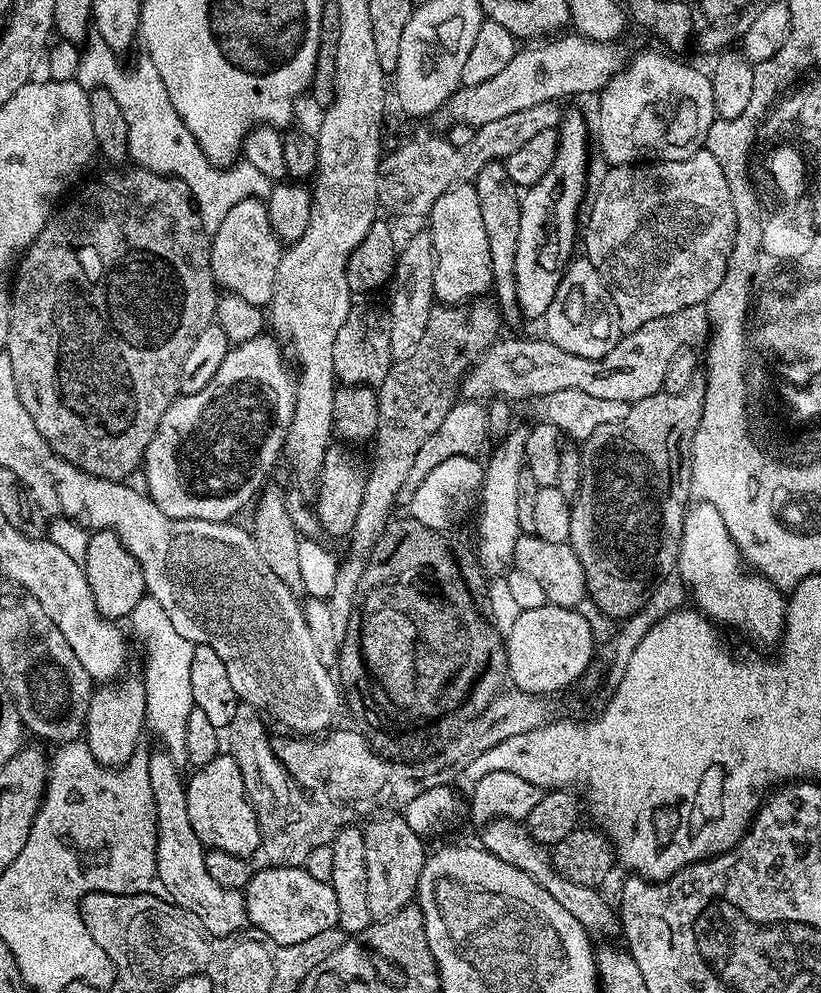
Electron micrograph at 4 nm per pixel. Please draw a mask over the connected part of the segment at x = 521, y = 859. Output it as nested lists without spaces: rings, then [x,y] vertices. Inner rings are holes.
[[[492,820],[483,825],[479,831],[479,847],[490,854],[494,854],[494,858],[502,858],[502,862],[528,874],[534,882],[538,882],[538,886],[542,886],[542,890],[546,890],[546,894],[550,894],[550,898],[555,898],[568,913],[574,914],[574,918],[578,918],[578,922],[589,934],[596,934],[600,928],[604,938],[612,938],[608,936],[617,935],[620,932],[617,909],[613,905],[611,908],[599,896],[601,893],[597,889],[590,886],[578,886],[578,882],[570,882],[570,878],[558,874],[558,870],[552,865],[549,849],[534,838],[530,838],[530,834],[523,823],[515,820]]]

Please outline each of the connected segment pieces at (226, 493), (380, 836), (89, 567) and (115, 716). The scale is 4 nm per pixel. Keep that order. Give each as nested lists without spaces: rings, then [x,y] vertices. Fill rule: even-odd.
[[[262,334],[258,338],[250,338],[250,342],[242,342],[229,347],[226,358],[222,362],[222,366],[218,366],[218,374],[214,374],[212,381],[206,386],[202,386],[202,390],[198,390],[194,394],[177,395],[176,400],[166,410],[166,414],[162,414],[162,422],[158,422],[158,430],[146,450],[142,465],[142,475],[148,483],[147,495],[151,496],[152,501],[158,506],[158,510],[162,510],[162,514],[179,520],[222,520],[228,522],[235,517],[232,516],[235,512],[242,511],[248,503],[249,507],[257,499],[258,493],[265,487],[266,481],[264,479],[271,474],[276,459],[279,456],[281,459],[284,452],[284,439],[288,437],[288,427],[294,416],[296,382],[293,373],[288,373],[288,368],[284,365],[284,356],[280,353],[280,348],[282,349],[281,341],[272,334]]]
[[[400,814],[377,815],[363,825],[363,830],[366,842],[366,899],[370,901],[373,921],[379,922],[413,903],[416,883],[426,859],[425,841]]]
[[[101,528],[91,533],[88,545],[84,548],[82,563],[86,582],[90,582],[90,594],[94,594],[94,606],[108,620],[120,622],[120,619],[131,617],[134,606],[138,606],[140,599],[146,594],[142,566],[126,550],[126,546],[120,541],[120,536],[110,528]]]
[[[139,679],[119,681],[120,688],[116,686],[100,686],[93,691],[90,698],[90,710],[84,719],[84,736],[90,754],[99,764],[106,768],[119,768],[128,763],[137,755],[136,746],[140,742],[140,731],[146,728],[146,690]]]

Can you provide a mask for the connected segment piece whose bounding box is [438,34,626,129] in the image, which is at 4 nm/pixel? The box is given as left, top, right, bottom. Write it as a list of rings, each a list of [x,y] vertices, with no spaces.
[[[575,34],[563,36],[537,43],[540,44],[537,48],[521,47],[514,58],[510,58],[510,63],[500,73],[494,74],[494,78],[490,78],[490,82],[457,88],[440,109],[438,119],[444,126],[469,124],[471,128],[478,129],[486,126],[486,122],[506,118],[506,114],[515,114],[517,110],[527,110],[542,102],[560,102],[563,96],[584,96],[587,92],[598,94],[626,63],[626,55],[619,48],[619,43],[603,44]]]

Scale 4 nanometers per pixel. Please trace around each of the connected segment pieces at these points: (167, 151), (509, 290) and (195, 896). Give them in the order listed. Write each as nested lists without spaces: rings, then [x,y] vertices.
[[[92,38],[87,41],[87,44],[88,49],[81,54],[80,65],[77,66],[76,73],[74,73],[76,83],[81,84],[86,90],[104,88],[110,94],[114,94],[118,106],[122,106],[122,118],[126,118],[128,154],[131,163],[142,168],[149,168],[150,171],[163,176],[177,176],[179,180],[186,182],[192,199],[196,201],[196,208],[200,211],[202,226],[208,233],[214,233],[218,230],[218,226],[222,226],[222,218],[226,218],[226,214],[230,214],[230,210],[234,206],[238,206],[238,202],[251,196],[267,201],[273,190],[274,182],[270,178],[266,178],[266,174],[262,174],[262,170],[257,170],[254,165],[247,162],[236,162],[231,166],[211,164],[206,158],[206,154],[202,154],[202,146],[198,146],[194,134],[190,134],[190,130],[186,130],[186,122],[182,122],[182,118],[178,118],[178,110],[174,110],[174,102],[170,102],[170,94],[166,94],[162,74],[158,74],[158,66],[154,66],[152,60],[141,58],[133,68],[127,68],[120,61],[123,59],[117,52],[110,50],[110,46],[106,46],[106,42],[102,42],[99,38]]]
[[[499,160],[482,166],[482,170],[478,170],[474,183],[478,194],[478,206],[482,209],[486,242],[490,246],[494,299],[499,307],[503,323],[516,324],[522,320],[522,313],[516,301],[516,279],[514,278],[514,260],[518,258],[518,226],[522,222],[520,213],[522,196],[515,182],[510,178],[510,174],[506,174],[506,166]]]
[[[159,751],[147,757],[156,811],[156,878],[173,904],[182,905],[197,914],[209,935],[236,936],[241,931],[239,928],[248,924],[244,893],[239,889],[219,886],[210,874],[206,874],[206,849],[198,834],[194,834],[194,826],[190,826],[190,810],[186,810],[185,777],[180,777],[180,766],[167,751]]]

